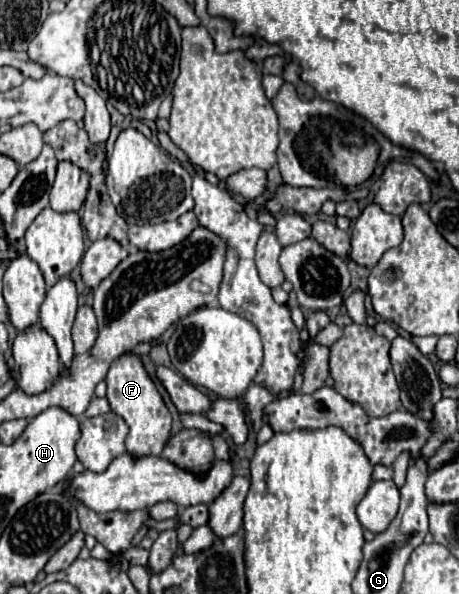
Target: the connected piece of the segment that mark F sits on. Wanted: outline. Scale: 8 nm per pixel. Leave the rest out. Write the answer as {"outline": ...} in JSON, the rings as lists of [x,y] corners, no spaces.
{"outline":[[[126,353],[122,357],[118,357],[108,375],[106,375],[106,385],[108,385],[108,393],[106,399],[112,407],[112,411],[116,415],[120,415],[128,427],[130,433],[126,437],[126,449],[134,459],[140,457],[148,457],[148,455],[160,455],[168,437],[170,437],[170,429],[172,429],[172,417],[170,411],[166,409],[156,385],[152,383],[152,379],[148,377],[148,373],[144,371],[140,359],[132,353]]]}

